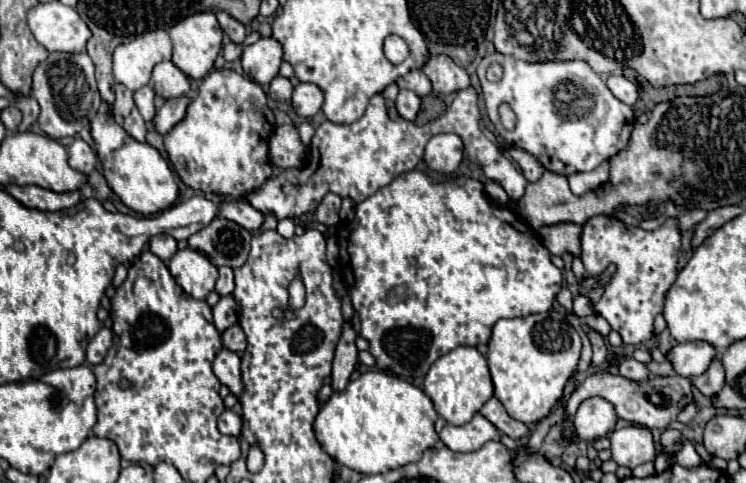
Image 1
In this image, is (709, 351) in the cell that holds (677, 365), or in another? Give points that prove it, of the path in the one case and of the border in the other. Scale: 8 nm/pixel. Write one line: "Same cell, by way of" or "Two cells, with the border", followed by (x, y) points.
Same cell, by way of (681, 369)

